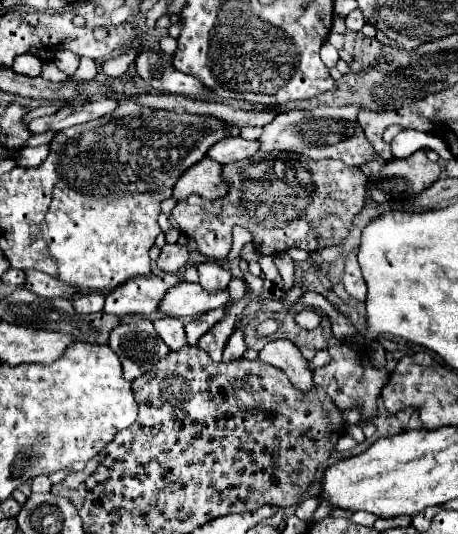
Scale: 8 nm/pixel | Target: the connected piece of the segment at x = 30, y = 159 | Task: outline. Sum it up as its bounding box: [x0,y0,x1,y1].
[16,145,48,167]

